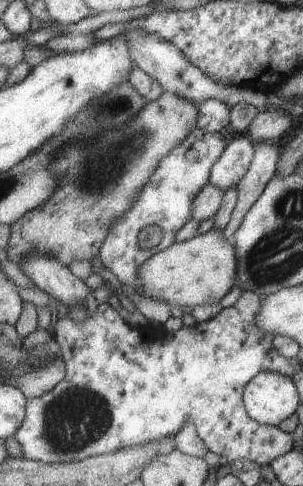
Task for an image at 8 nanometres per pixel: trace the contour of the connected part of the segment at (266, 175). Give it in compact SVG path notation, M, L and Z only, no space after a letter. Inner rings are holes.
M265 142L255 144L255 154L246 175L237 185L237 205L231 213L223 233L232 243L234 232L242 225L245 215L260 197L265 185L277 173L277 163L281 158L281 148Z

